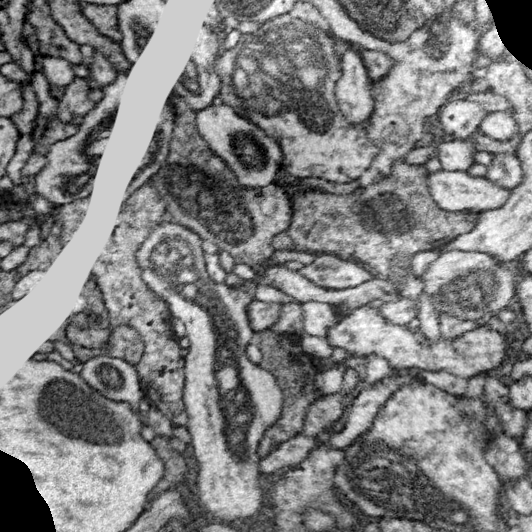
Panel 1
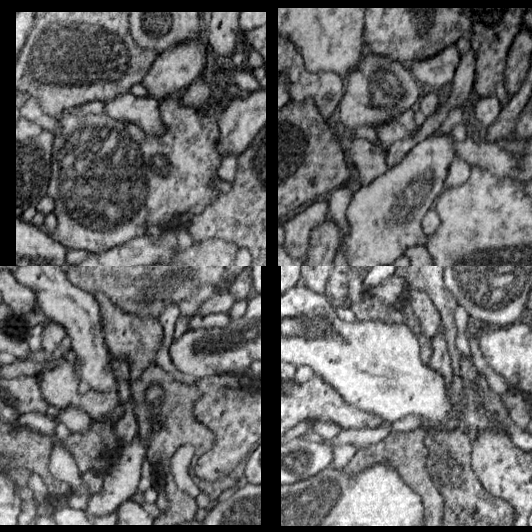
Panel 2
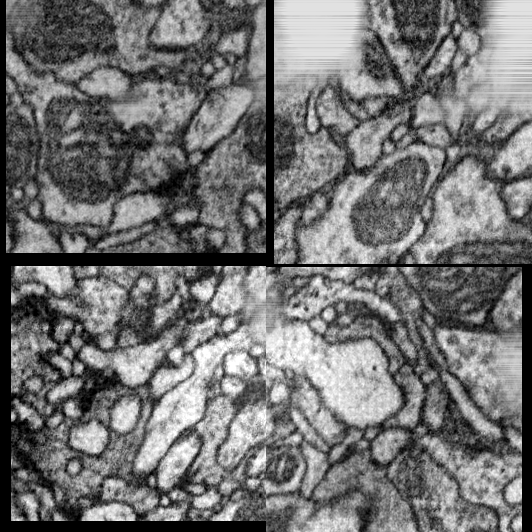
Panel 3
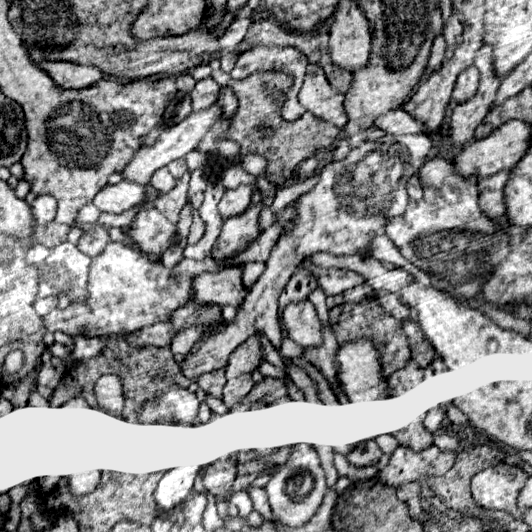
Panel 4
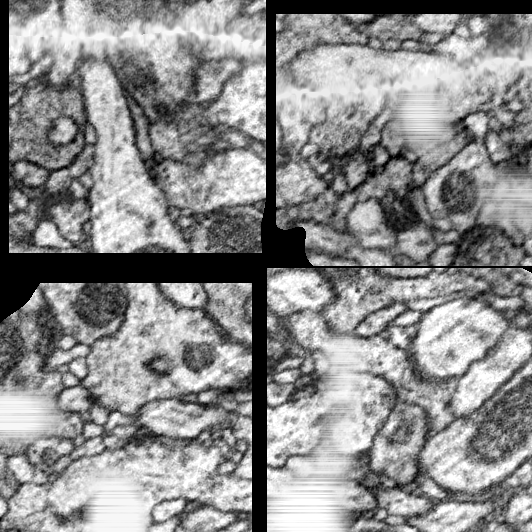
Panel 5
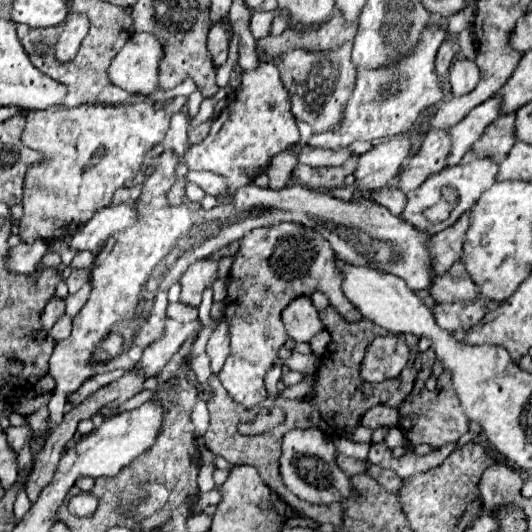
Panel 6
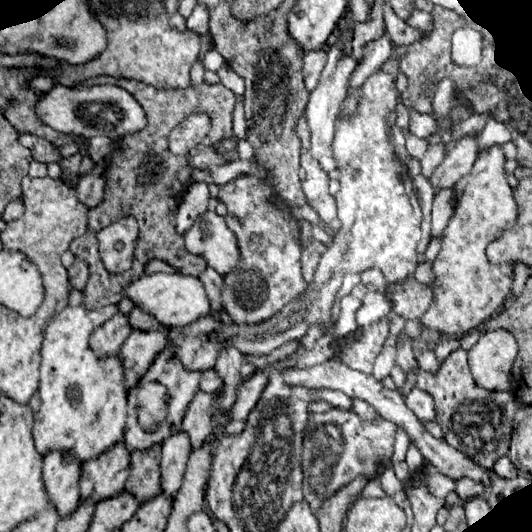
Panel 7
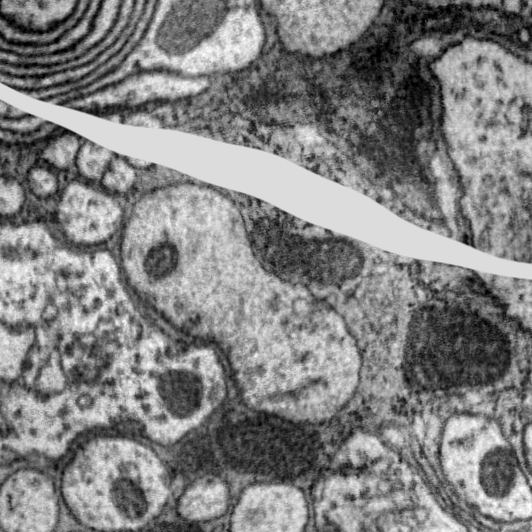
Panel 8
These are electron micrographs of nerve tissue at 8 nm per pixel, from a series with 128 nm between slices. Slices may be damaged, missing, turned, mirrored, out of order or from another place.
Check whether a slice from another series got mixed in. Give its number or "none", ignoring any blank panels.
8

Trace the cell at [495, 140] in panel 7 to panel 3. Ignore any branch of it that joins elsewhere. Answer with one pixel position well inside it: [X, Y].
[74, 244]

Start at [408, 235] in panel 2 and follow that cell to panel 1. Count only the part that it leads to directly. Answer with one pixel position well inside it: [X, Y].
[364, 332]

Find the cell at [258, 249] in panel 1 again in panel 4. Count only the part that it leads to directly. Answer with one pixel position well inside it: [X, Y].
[93, 243]

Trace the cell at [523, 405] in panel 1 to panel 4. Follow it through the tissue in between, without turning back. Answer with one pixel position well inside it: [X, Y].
[468, 83]

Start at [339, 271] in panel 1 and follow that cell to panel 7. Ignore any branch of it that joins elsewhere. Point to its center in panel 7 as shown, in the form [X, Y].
[314, 186]

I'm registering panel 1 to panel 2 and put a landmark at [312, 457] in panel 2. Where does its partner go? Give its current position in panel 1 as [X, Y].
[122, 396]

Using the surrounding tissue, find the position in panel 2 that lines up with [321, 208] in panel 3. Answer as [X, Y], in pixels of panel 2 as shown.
[325, 217]

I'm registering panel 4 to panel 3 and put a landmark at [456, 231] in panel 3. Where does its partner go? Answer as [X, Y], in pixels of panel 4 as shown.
[445, 212]

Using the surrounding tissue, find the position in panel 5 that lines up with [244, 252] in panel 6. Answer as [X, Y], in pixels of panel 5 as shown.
[232, 524]

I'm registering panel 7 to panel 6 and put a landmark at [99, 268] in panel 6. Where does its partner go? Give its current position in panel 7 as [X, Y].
[407, 176]

